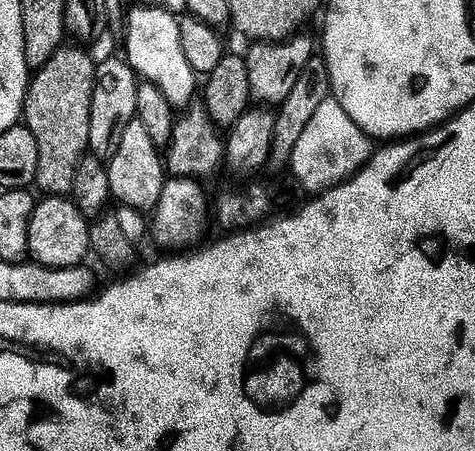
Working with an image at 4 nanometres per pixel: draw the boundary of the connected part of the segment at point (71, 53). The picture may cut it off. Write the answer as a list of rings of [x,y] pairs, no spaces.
[[[62,45],[45,64],[30,77],[29,90],[25,94],[23,111],[24,125],[31,128],[35,140],[39,140],[39,172],[35,183],[36,189],[45,196],[72,195],[76,173],[89,151],[91,127],[91,100],[93,85],[96,82],[98,63],[85,50],[77,46]]]

